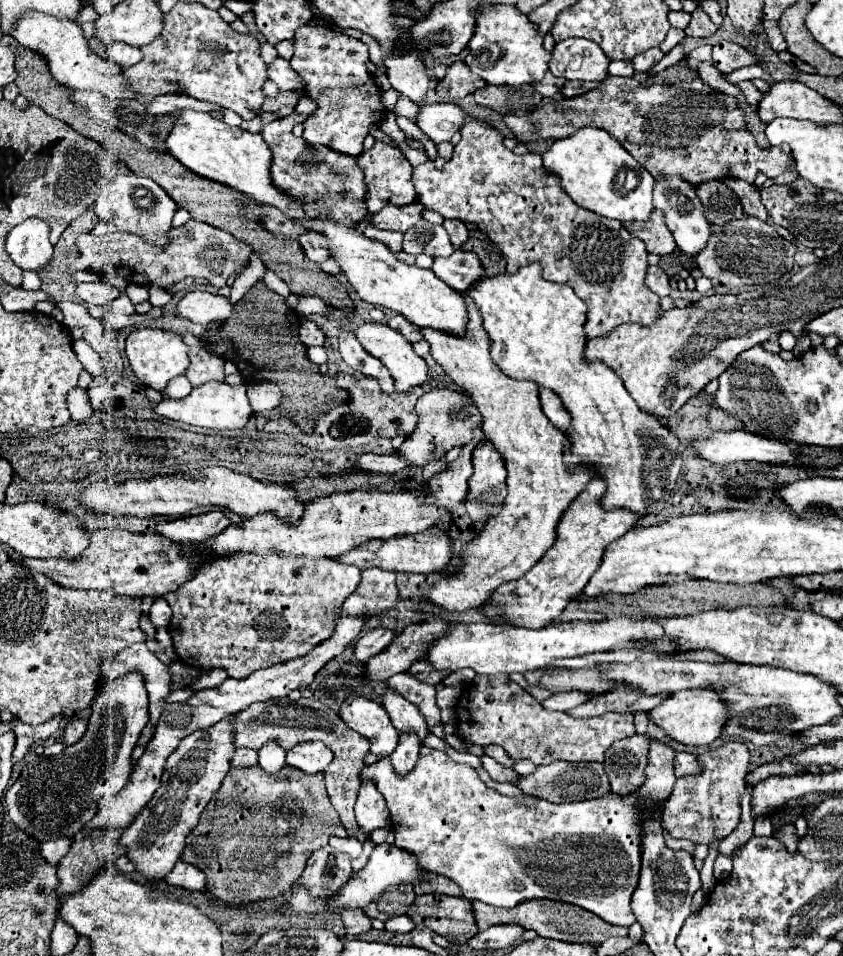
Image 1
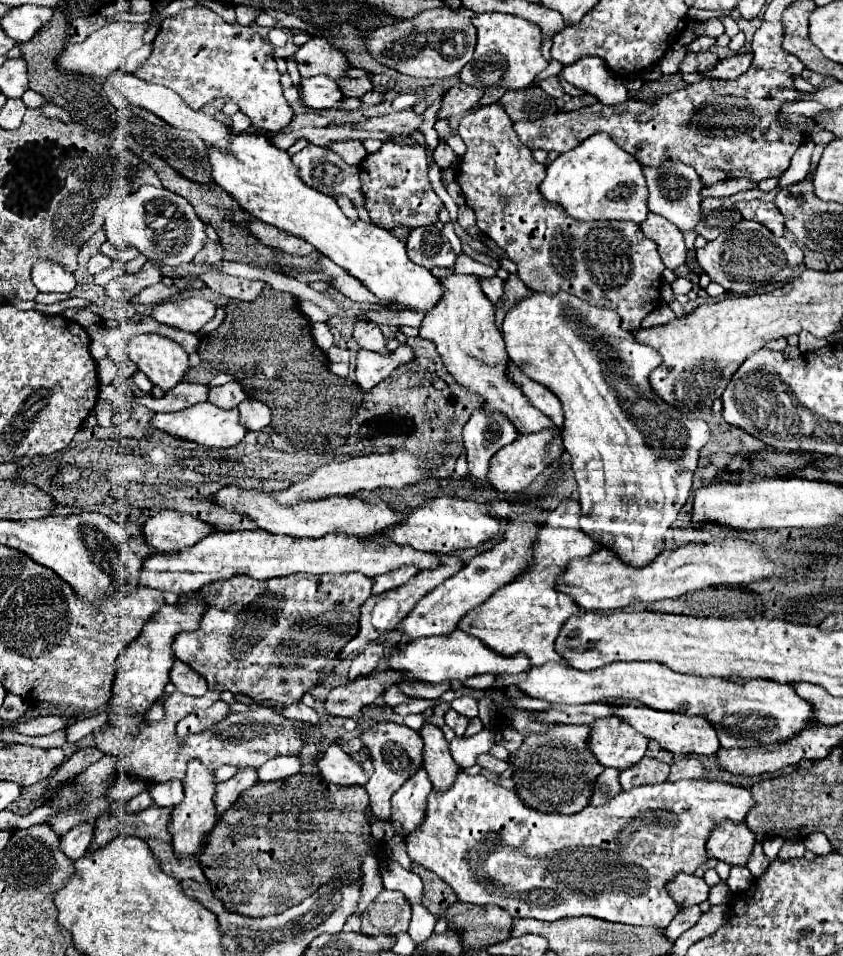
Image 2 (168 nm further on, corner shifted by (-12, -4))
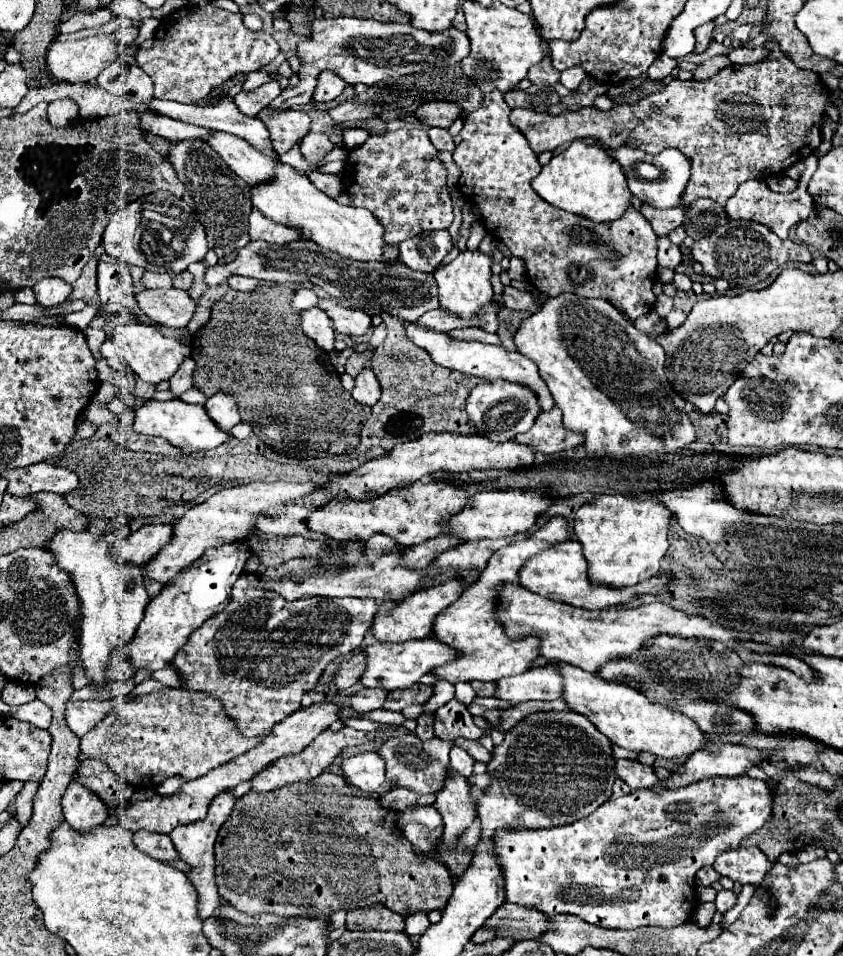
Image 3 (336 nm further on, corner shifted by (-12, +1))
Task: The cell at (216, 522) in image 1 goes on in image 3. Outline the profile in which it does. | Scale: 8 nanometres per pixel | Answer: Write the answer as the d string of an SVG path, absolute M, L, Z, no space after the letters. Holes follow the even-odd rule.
M145 525L139 531L131 533L125 539L117 539L111 545L111 555L115 555L117 563L131 563L131 565L145 565L151 557L159 553L159 549L169 543L173 533L173 525Z

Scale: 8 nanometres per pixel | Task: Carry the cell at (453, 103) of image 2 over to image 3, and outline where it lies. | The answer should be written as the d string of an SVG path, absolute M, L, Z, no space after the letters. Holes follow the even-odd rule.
M433 101L433 103L423 103L421 107L417 107L415 115L419 117L419 121L423 125L429 127L443 127L449 129L453 125L453 121L457 119L461 107L455 103L447 103L447 101Z

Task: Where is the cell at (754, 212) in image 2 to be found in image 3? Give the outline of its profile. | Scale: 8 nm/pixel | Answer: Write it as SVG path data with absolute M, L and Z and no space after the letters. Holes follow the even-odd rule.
M809 155L805 159L805 175L801 177L799 181L799 187L793 191L793 193L773 193L765 181L761 179L751 179L747 183L741 183L737 193L727 201L725 205L725 213L729 219L749 219L749 221L757 221L757 223L763 223L767 225L779 239L787 239L789 235L789 229L793 225L797 225L799 221L807 219L807 215L811 213L811 207L813 207L813 199L811 195L807 193L807 183L811 179L811 175L815 173L817 169L817 157L815 155Z

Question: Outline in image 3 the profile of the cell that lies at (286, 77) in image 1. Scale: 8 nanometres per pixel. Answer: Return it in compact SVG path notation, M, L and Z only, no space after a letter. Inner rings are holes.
M323 71L319 75L313 101L333 101L343 93L345 87L347 87L347 83L343 79L339 79L339 75L335 75L331 71Z

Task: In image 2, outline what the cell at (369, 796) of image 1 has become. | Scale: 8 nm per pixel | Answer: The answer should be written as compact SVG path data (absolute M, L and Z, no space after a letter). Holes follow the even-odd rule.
M377 722L375 726L363 730L359 740L371 750L371 760L375 766L375 776L371 776L371 780L365 784L365 790L369 792L371 800L371 812L377 820L391 824L391 796L423 764L423 754L421 754L423 740L419 732L411 730L405 724L395 724L395 722Z

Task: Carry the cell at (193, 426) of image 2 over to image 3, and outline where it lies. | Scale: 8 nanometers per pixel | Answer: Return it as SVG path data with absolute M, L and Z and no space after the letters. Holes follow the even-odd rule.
M149 399L145 403L133 403L133 409L135 409L133 429L137 433L151 435L151 437L163 437L165 441L183 449L185 453L213 449L213 447L217 447L229 439L227 433L223 433L215 427L215 423L209 419L203 405L189 405L189 403L183 403L179 399L173 399L173 401Z

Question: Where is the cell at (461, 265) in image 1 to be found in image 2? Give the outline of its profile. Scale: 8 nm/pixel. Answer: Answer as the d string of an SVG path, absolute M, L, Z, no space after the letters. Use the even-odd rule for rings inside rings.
M499 276L493 278L479 278L481 290L485 292L485 296L495 304L501 296L503 296L503 280Z

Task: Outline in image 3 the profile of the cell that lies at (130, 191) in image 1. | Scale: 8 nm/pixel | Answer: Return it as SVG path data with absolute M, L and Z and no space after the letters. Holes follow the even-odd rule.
M155 191L135 203L129 203L111 217L103 233L103 249L107 255L113 255L129 265L143 267L145 271L181 275L191 263L205 257L209 245L205 229L191 207L169 191Z

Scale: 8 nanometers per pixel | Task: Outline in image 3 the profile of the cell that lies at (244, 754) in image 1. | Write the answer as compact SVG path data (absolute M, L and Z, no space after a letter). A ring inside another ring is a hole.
M231 791L219 793L217 799L213 799L213 803L209 805L209 813L207 813L207 817L203 821L181 825L175 831L171 831L171 839L173 839L177 855L181 857L181 861L185 861L191 867L187 877L193 883L193 887L197 889L197 895L199 895L199 919L203 919L203 921L209 919L213 915L213 911L221 905L221 899L219 899L219 893L217 893L217 885L215 885L215 875L213 875L213 869L215 869L213 845L215 845L219 827L227 821L233 805L235 805L235 799L233 799Z

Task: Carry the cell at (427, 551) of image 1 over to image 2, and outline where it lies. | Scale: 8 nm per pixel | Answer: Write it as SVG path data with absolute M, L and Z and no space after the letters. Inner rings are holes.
M243 530L243 532L213 532L199 544L181 552L157 552L143 560L139 570L139 586L149 586L159 592L173 592L177 596L197 592L205 584L229 580L231 576L251 576L255 580L269 580L287 576L293 572L305 574L349 574L361 572L367 578L387 574L401 566L417 566L419 570L435 570L439 558L433 552L419 552L411 546L395 544L387 538L357 540L347 534L327 534L323 538L293 538L275 536L265 530Z

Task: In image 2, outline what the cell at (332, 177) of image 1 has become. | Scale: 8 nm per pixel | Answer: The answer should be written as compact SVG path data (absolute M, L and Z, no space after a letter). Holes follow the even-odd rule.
M309 144L301 152L293 154L291 160L299 170L299 178L311 188L333 198L347 196L355 208L365 204L359 168L345 164L335 152Z

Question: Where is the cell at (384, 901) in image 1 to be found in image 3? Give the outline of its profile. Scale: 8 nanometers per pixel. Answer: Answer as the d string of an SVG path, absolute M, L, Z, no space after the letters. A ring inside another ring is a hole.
M383 905L355 909L347 913L345 929L349 931L403 931L405 921L401 915Z

